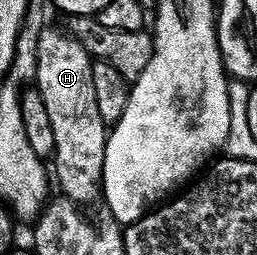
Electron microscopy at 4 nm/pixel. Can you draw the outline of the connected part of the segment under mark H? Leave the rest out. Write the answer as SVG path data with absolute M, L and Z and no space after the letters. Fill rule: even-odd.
M49 25L42 28L39 43L36 45L36 71L33 74L33 83L43 98L43 104L47 106L47 116L51 118L51 128L55 130L51 169L55 174L56 184L57 181L61 184L60 192L64 196L78 203L93 201L96 197L98 200L103 159L105 158L107 126L105 120L99 116L99 107L95 103L92 62L86 49L68 32L53 29Z

